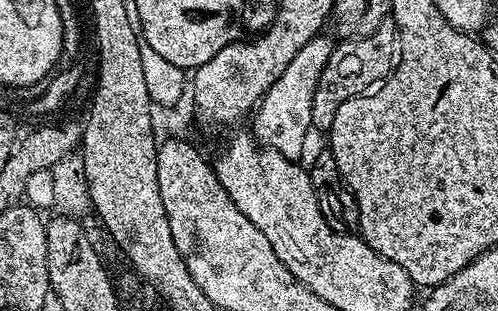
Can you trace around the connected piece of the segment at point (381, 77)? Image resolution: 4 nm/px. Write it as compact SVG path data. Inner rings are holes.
M391 22L382 24L372 36L347 38L336 43L329 62L325 62L325 70L321 70L321 82L317 82L317 94L313 94L312 129L330 129L341 102L349 102L349 98L362 96L386 80L393 71L393 61L396 56L397 33L394 23Z

